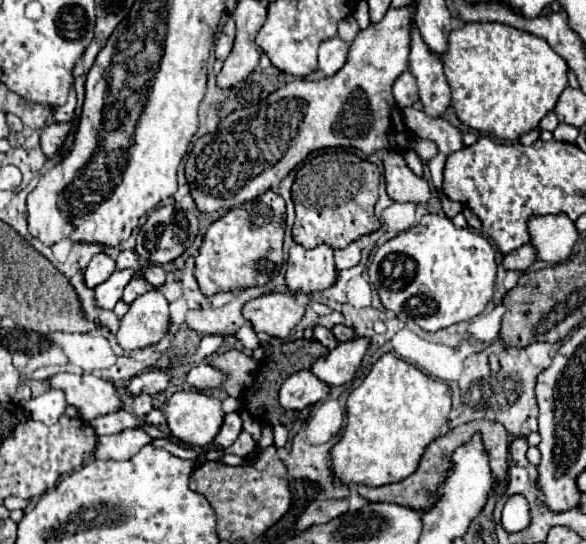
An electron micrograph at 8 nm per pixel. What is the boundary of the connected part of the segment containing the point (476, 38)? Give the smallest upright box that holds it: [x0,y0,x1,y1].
[442,21,568,141]

